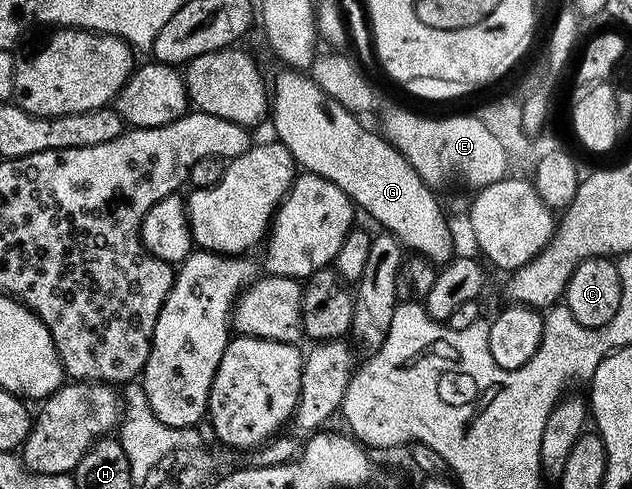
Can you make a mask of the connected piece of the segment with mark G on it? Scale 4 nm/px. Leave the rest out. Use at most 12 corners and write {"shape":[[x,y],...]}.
{"shape":[[290,68],[274,137],[408,251],[451,261],[436,191]]}

